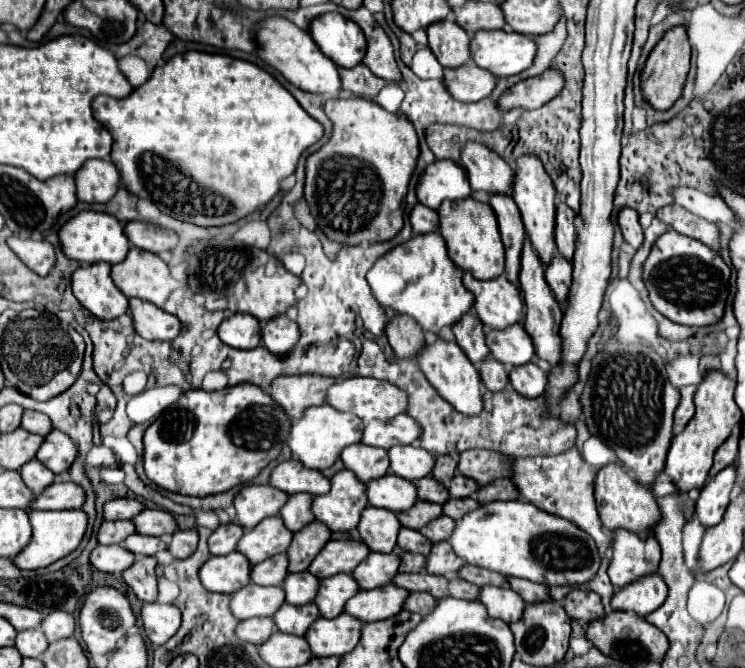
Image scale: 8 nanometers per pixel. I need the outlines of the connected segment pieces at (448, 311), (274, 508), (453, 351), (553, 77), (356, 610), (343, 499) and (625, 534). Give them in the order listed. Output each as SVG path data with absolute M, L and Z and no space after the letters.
M418 203L410 213L410 223L418 235L380 257L368 271L366 279L382 307L412 317L422 327L422 331L440 333L442 327L452 327L466 311L472 309L474 297L468 289L464 289L462 271L456 269L446 253L446 243L438 233L438 213Z
M244 485L234 497L234 521L244 529L252 529L262 519L278 515L286 501L288 495L280 493L280 489L272 489L272 485Z
M436 339L436 343L426 345L418 357L420 369L430 381L430 385L438 391L442 399L446 399L458 413L462 415L478 415L482 413L482 381L478 369L468 361L464 351L456 343L448 343L444 339Z
M548 69L538 77L524 79L502 95L502 99L498 101L500 109L538 109L556 95L560 95L560 91L564 89L564 81L566 79L558 69Z
M384 585L370 591L358 591L344 607L344 611L362 623L382 621L402 611L402 603L408 591L396 585Z
M348 469L338 471L330 479L332 487L326 495L316 495L312 513L316 521L328 525L330 531L350 531L358 525L362 509L368 505L364 497L364 483Z
M616 529L612 541L612 561L608 575L614 589L636 581L642 575L654 573L660 563L660 545L652 531L642 539L636 531Z

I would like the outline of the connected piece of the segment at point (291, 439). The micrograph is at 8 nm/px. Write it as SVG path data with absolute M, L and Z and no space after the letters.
M330 405L308 407L304 411L302 419L292 421L292 427L290 427L290 433L288 433L288 447L290 447L292 455L302 465L306 465L308 469L322 471L322 469L330 467L338 459L340 451L346 445L352 445L352 443L358 443L360 441L362 429L364 429L362 419L358 419L352 413L340 413L340 411L332 409Z

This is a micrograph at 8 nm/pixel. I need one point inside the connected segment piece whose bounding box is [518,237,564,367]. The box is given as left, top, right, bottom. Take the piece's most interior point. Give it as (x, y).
(543, 311)

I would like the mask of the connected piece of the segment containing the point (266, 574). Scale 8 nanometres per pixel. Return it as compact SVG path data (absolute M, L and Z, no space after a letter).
M280 553L276 557L270 557L270 559L254 565L250 579L256 585L282 585L284 577L288 575L286 567L288 567L288 559L284 553Z

